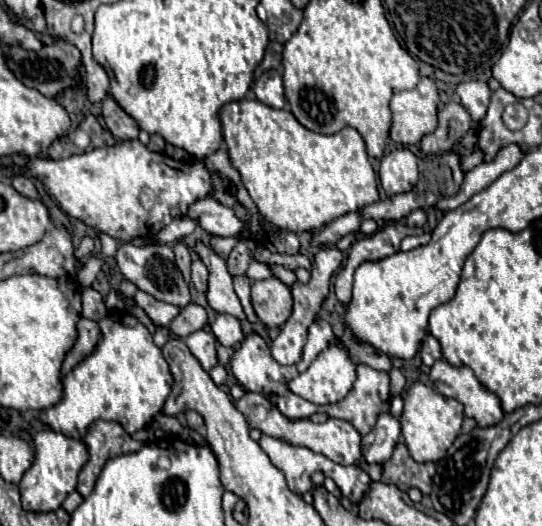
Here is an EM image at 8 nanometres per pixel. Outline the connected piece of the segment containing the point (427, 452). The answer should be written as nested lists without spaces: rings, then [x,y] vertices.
[[[415,382],[403,394],[403,414],[401,414],[401,434],[415,462],[435,462],[443,458],[443,452],[453,444],[453,440],[461,432],[463,422],[463,404],[453,398],[445,398],[431,386],[423,382]]]

